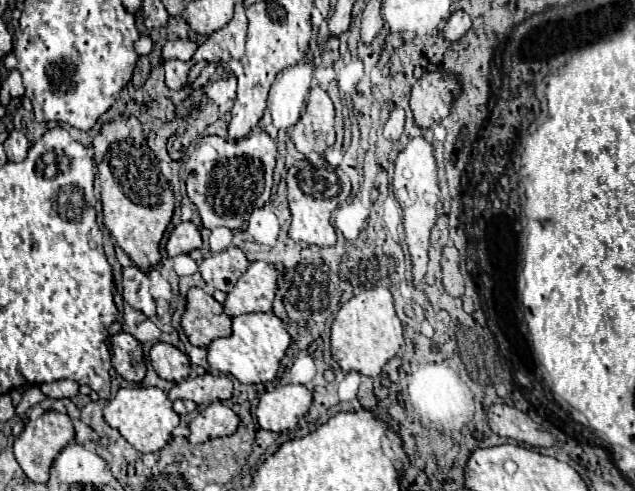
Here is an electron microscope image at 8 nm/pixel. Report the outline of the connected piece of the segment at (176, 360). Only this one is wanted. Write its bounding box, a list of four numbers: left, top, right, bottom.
[151,342,191,382]

